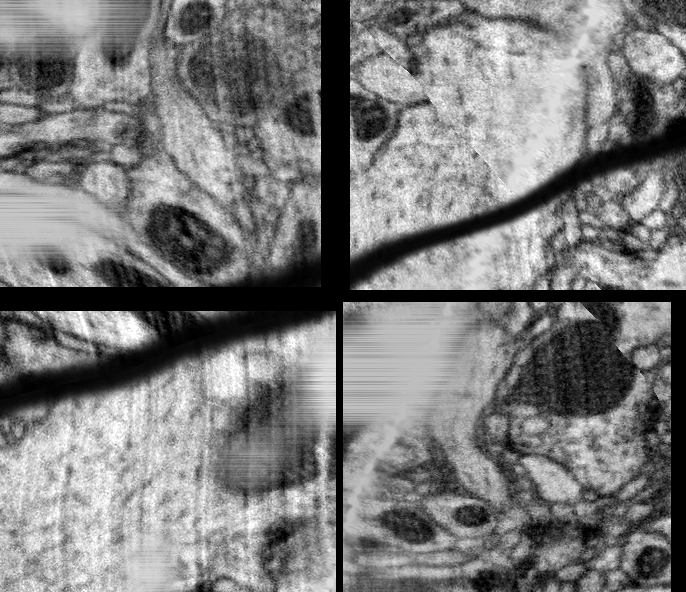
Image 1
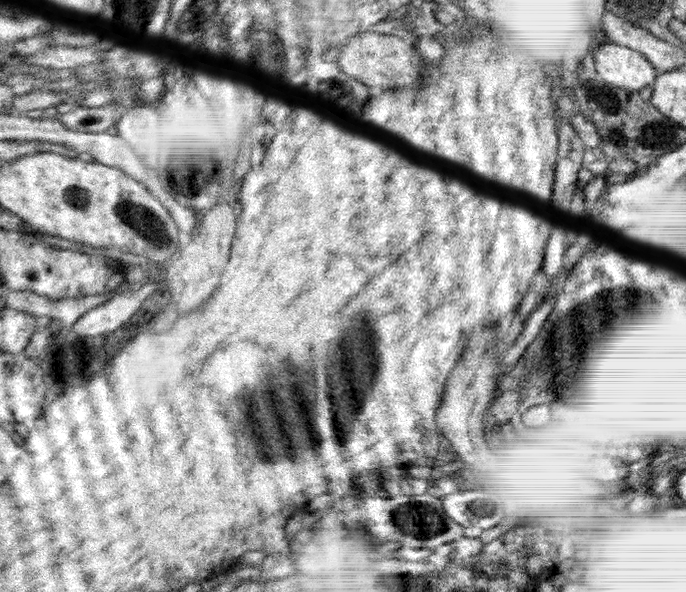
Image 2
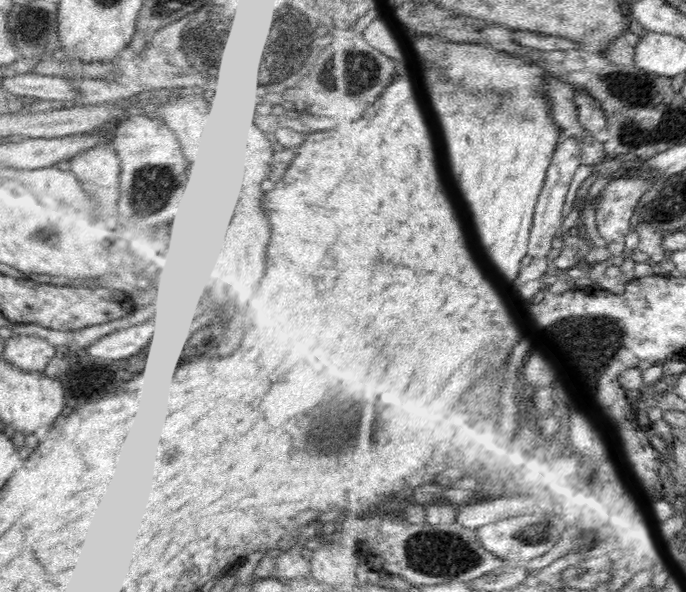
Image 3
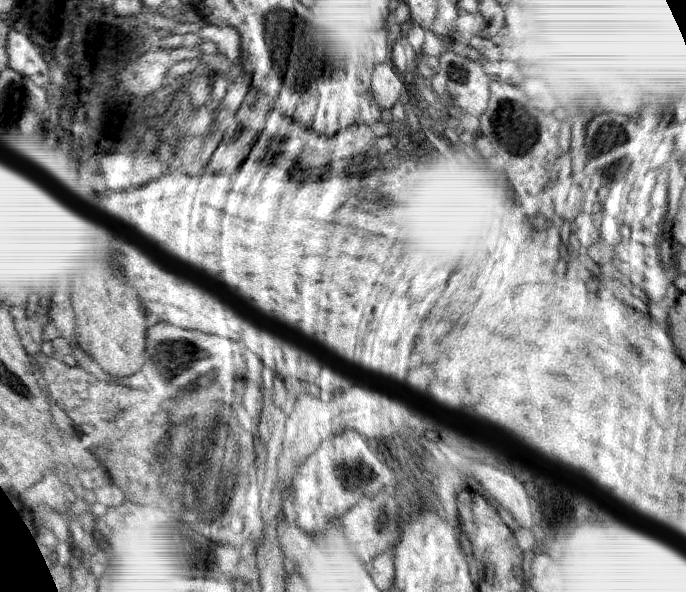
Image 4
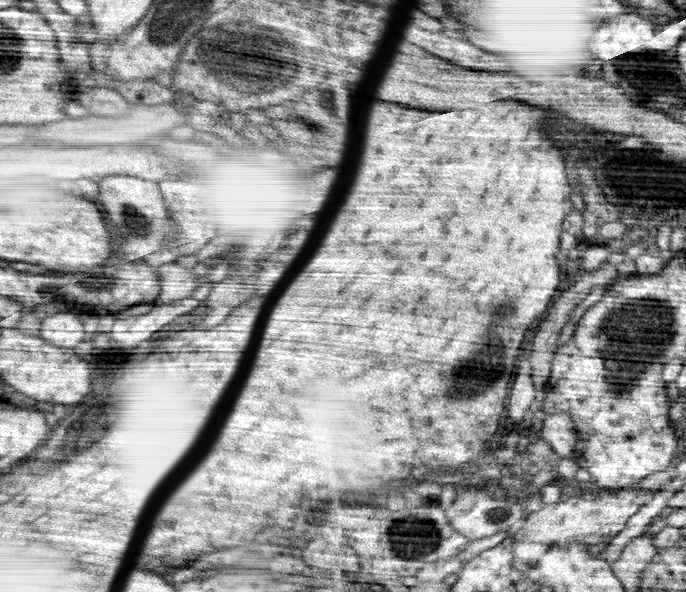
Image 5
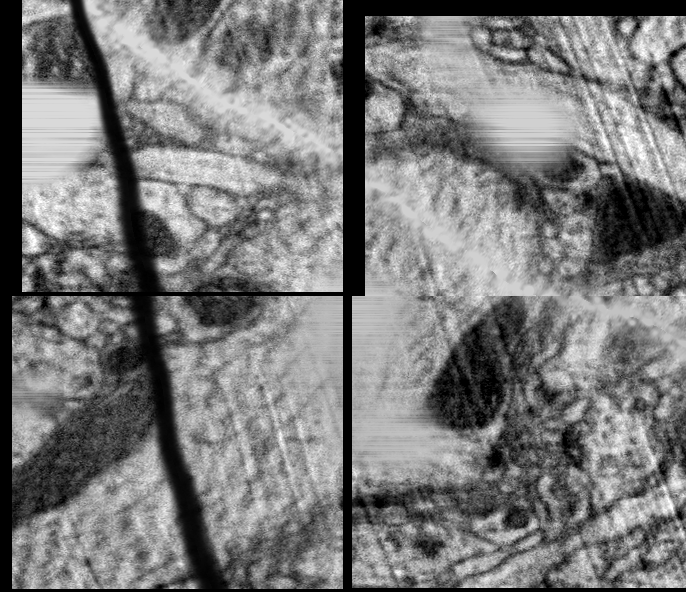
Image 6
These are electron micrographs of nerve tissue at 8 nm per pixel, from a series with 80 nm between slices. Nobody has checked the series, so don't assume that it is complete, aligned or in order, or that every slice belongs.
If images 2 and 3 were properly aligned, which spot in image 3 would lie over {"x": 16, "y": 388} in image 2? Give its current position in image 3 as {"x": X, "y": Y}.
{"x": 35, "y": 407}

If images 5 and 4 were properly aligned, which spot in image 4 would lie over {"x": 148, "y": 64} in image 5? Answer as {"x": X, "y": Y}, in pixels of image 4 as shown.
{"x": 245, "y": 561}

